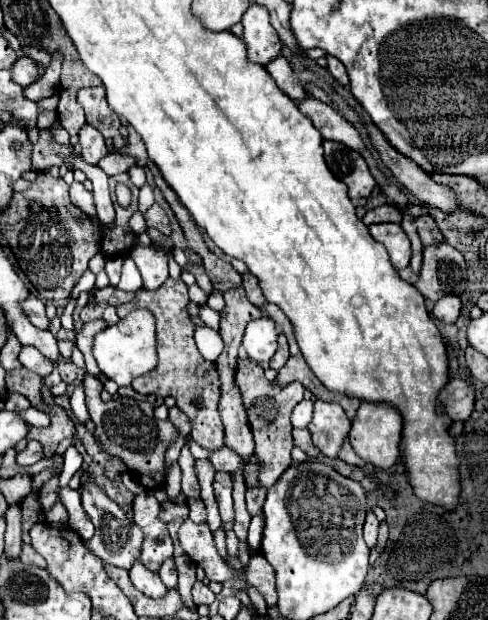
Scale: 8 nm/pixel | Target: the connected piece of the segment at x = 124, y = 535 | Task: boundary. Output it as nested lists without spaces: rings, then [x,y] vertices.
[[[88,478],[82,484],[80,494],[82,494],[82,508],[88,514],[88,518],[92,520],[92,524],[96,526],[96,534],[88,542],[88,548],[98,558],[102,558],[104,562],[128,570],[132,566],[132,562],[140,556],[140,546],[142,546],[142,532],[140,532],[140,528],[136,528],[136,524],[126,518],[126,514],[122,512],[122,508],[92,478]]]

